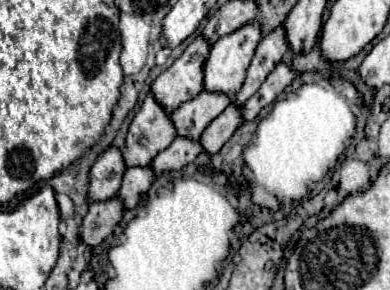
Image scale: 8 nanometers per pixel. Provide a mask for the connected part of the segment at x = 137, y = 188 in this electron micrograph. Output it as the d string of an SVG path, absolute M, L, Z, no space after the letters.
M151 166L145 168L129 168L123 174L123 184L117 192L119 200L123 200L123 208L125 210L133 210L147 194L147 190L151 188L155 180L155 174L151 170Z

